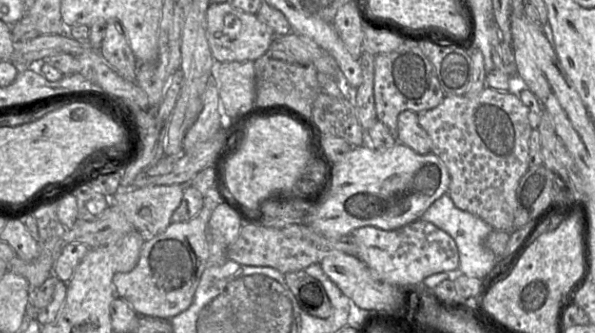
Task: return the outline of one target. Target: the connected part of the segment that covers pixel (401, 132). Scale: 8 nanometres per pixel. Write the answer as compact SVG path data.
M406 110L399 114L395 137L397 142L420 155L430 153L431 140L426 131L419 125L415 112Z

